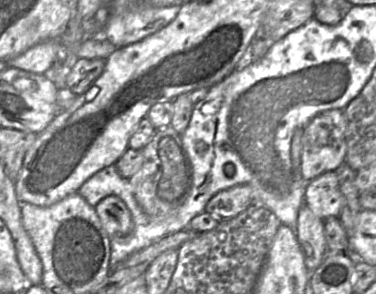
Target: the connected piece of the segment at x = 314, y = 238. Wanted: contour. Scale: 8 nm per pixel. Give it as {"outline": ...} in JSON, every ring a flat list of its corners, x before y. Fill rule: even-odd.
{"outline":[[303,204,298,213,295,234,302,248,307,269,310,272,316,270,328,253,324,220,317,217,306,204]]}

